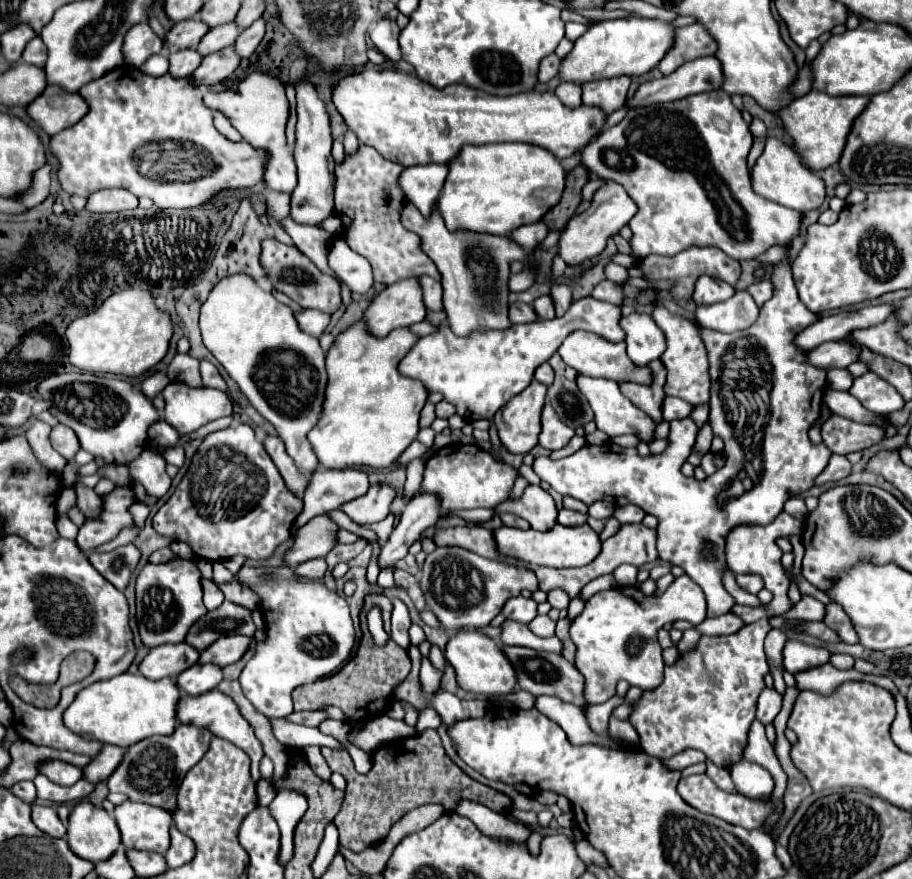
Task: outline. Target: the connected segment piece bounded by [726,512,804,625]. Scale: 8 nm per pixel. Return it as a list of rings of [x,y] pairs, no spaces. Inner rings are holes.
[[[780,512],[778,518],[772,524],[766,524],[766,526],[738,526],[726,538],[726,562],[728,562],[728,568],[734,574],[758,574],[764,580],[764,588],[774,594],[772,604],[765,604],[764,607],[750,608],[750,606],[735,604],[731,608],[730,612],[732,614],[738,614],[738,618],[742,618],[747,625],[762,618],[782,615],[794,606],[790,602],[790,598],[788,598],[790,578],[788,578],[788,572],[784,570],[784,566],[780,562],[782,550],[776,546],[776,538],[778,536],[800,534],[802,528],[804,528],[804,522],[802,520],[792,518],[788,512]]]

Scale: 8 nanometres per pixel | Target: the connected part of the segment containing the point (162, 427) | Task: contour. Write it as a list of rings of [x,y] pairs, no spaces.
[[[158,420],[148,428],[148,438],[156,438],[156,442],[152,442],[154,446],[176,446],[180,440],[178,432],[164,420]]]

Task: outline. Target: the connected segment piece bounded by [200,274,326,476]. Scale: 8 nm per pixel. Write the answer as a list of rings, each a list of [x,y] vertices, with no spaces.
[[[246,274],[226,276],[212,288],[208,300],[200,306],[200,332],[204,346],[226,368],[252,406],[274,424],[296,468],[310,476],[318,468],[318,458],[306,434],[314,428],[322,412],[320,378],[322,392],[326,388],[324,352],[318,340],[304,334],[292,310]]]

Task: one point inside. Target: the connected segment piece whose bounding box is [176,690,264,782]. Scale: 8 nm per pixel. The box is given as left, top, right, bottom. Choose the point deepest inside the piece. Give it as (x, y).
(214, 710)

